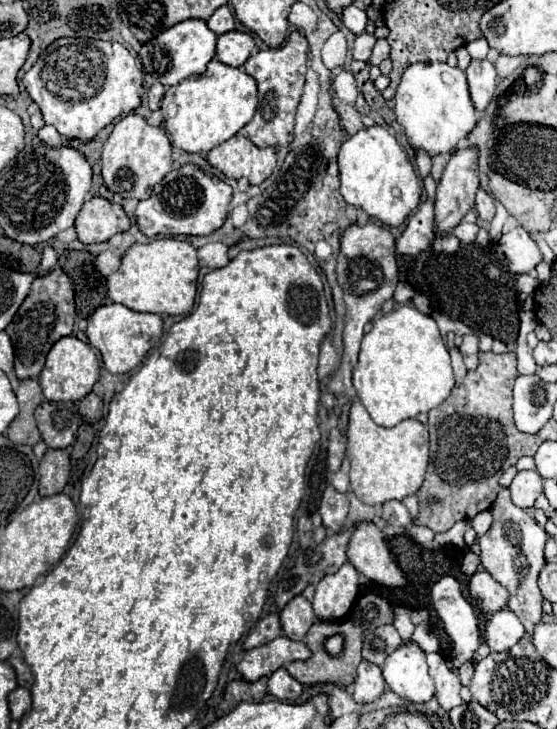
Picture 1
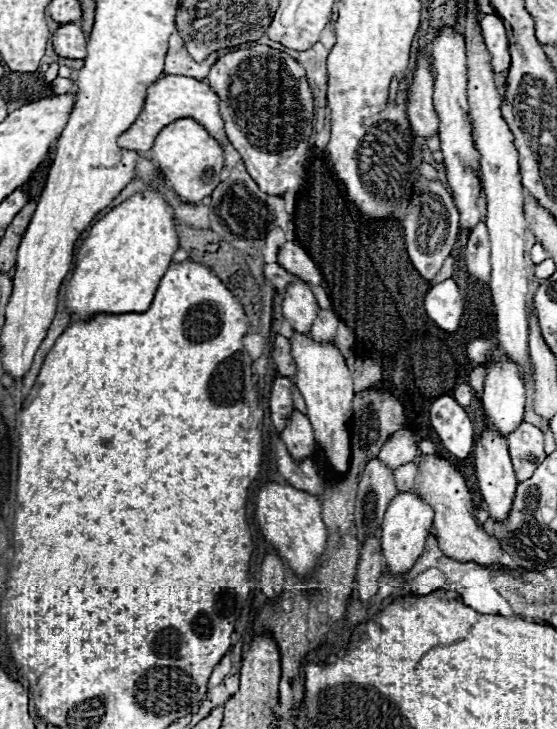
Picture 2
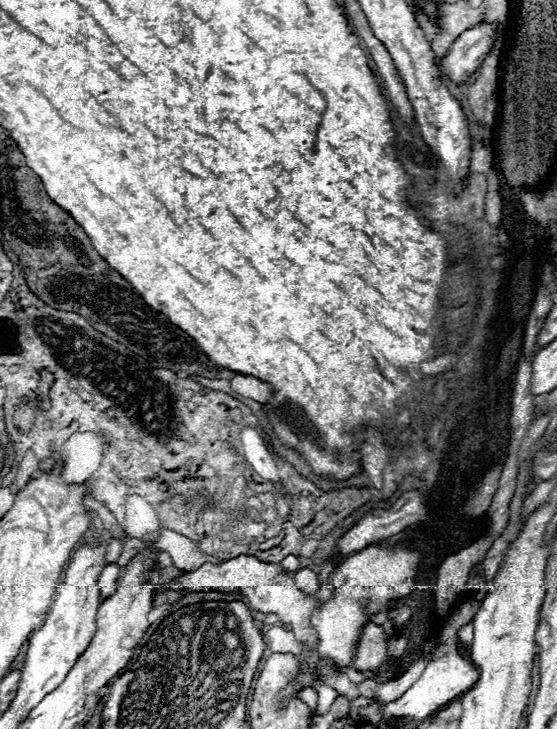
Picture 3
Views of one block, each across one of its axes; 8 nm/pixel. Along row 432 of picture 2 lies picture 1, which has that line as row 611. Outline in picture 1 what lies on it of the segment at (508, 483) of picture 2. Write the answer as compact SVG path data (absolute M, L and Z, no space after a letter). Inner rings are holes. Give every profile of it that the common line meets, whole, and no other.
M476 572L470 578L468 586L470 586L470 596L478 602L480 610L484 614L494 614L494 612L506 608L506 602L508 602L510 594L488 572Z

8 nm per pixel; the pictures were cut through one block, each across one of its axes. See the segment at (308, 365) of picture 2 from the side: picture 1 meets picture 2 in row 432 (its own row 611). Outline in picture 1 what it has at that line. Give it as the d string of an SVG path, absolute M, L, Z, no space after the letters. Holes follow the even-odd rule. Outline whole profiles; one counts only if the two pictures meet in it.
M346 562L338 572L328 574L318 582L312 600L314 614L318 616L318 620L340 622L348 614L356 594L358 570L350 562Z

